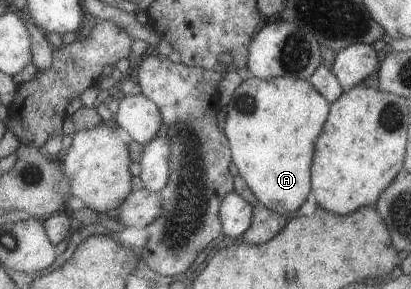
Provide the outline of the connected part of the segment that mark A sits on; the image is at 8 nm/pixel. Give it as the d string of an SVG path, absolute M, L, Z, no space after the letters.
M254 76L242 81L231 93L225 106L224 135L228 140L231 163L238 176L245 181L259 205L284 215L293 213L310 193L310 166L315 139L321 134L321 125L327 119L330 104L313 89L307 80L287 80L273 77L260 79Z

